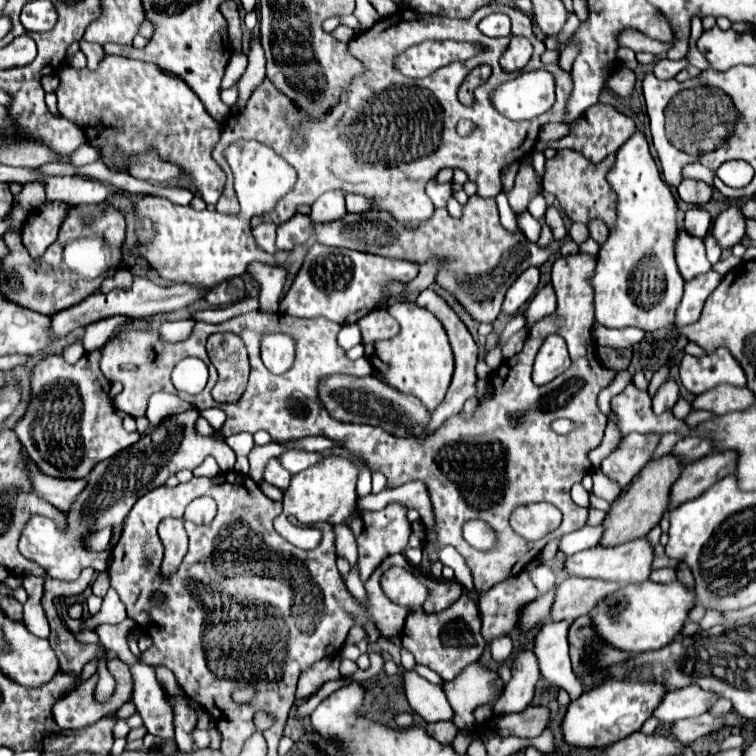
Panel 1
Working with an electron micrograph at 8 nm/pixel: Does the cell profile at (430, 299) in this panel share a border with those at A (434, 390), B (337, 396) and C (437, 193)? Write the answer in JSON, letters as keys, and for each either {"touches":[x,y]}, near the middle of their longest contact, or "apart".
{"A":{"touches":[448,343]},"B":{"touches":[428,424]},"C":"apart"}

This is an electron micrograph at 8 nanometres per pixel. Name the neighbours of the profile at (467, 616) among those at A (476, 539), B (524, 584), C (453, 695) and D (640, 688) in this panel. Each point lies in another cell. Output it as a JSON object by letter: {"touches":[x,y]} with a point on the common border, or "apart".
{"A":"apart","B":{"touches":[481,623]},"C":{"touches":[460,670]},"D":"apart"}

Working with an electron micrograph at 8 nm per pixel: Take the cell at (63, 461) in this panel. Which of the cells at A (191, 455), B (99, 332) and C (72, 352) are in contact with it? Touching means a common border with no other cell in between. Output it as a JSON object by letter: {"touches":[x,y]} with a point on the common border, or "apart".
{"A":{"touches":[112,455]},"B":{"touches":[93,349]},"C":{"touches":[73,363]}}

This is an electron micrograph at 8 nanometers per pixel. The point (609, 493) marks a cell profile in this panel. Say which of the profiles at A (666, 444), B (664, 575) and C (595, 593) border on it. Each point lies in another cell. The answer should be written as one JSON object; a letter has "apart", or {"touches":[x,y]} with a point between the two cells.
{"A":"apart","B":"apart","C":"apart"}

